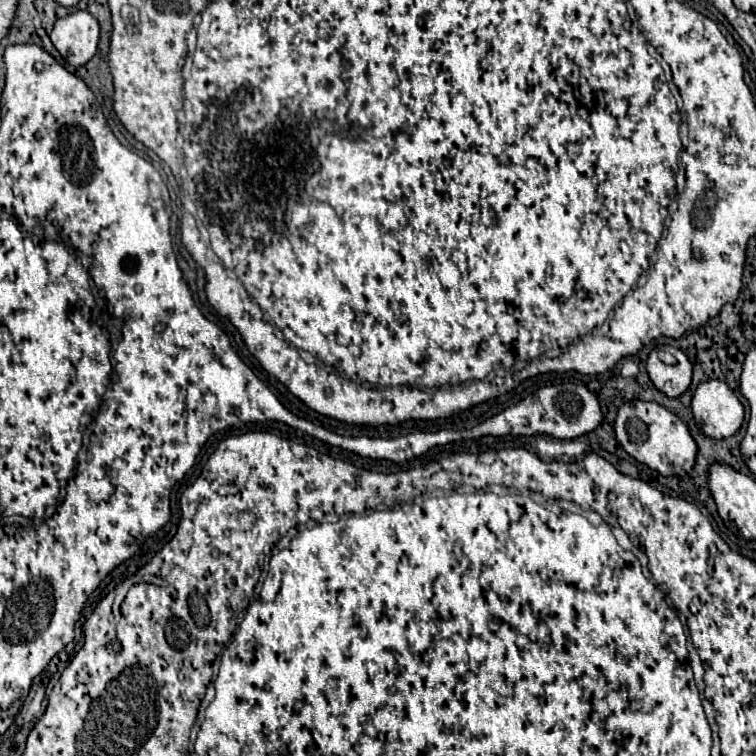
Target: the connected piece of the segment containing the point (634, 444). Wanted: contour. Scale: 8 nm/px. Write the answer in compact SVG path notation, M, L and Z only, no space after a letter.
M635 400L623 404L615 416L615 438L623 446L623 450L633 456L637 462L647 464L659 474L687 474L695 466L697 446L689 434L689 428L681 422L679 416L669 412L657 402Z

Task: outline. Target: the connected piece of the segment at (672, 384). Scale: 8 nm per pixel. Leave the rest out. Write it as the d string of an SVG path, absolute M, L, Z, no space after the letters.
M671 348L669 352L675 358L673 364L661 362L657 352L651 350L647 356L647 362L645 362L645 368L657 390L667 394L669 398L677 398L691 384L691 362L679 348Z

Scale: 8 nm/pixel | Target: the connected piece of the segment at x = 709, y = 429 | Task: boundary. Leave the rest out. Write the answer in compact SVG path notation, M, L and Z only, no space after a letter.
M705 380L697 384L691 410L697 426L711 438L729 438L743 424L743 404L723 380Z

